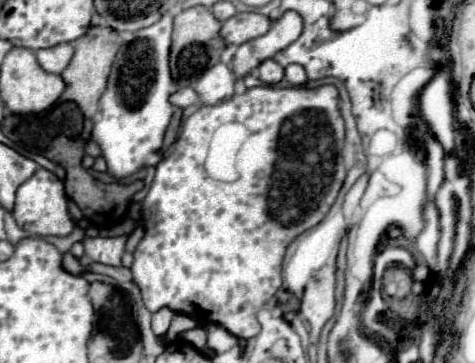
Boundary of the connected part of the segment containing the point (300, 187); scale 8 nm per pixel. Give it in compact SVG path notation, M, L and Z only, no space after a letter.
M322 85L316 89L304 89L304 87L252 87L242 95L234 95L228 101L222 101L212 107L200 107L196 113L192 113L184 125L182 131L174 143L172 153L168 153L158 165L156 175L150 185L150 191L146 199L142 201L142 225L146 229L142 241L138 243L134 251L134 263L130 267L132 279L136 285L140 285L142 301L150 313L160 311L162 307L170 307L174 313L184 313L190 317L198 317L202 323L216 323L230 331L238 339L250 339L256 337L260 331L260 323L256 321L256 311L280 289L280 265L286 251L286 245L298 237L302 231L314 227L324 219L328 209L332 207L344 177L346 167L342 159L342 145L344 145L344 119L338 109L338 89L334 85Z

